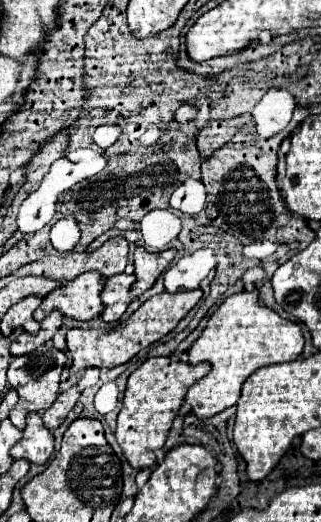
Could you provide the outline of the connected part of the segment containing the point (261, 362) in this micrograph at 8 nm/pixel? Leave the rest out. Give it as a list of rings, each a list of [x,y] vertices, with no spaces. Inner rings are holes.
[[[241,291],[229,295],[209,317],[205,331],[189,349],[189,363],[209,361],[213,367],[201,381],[189,387],[185,401],[191,403],[193,413],[199,419],[213,417],[223,409],[237,405],[241,385],[251,373],[265,365],[295,361],[303,353],[303,345],[305,339],[301,327],[293,321],[279,317],[273,309],[265,307],[259,301],[257,291]]]

